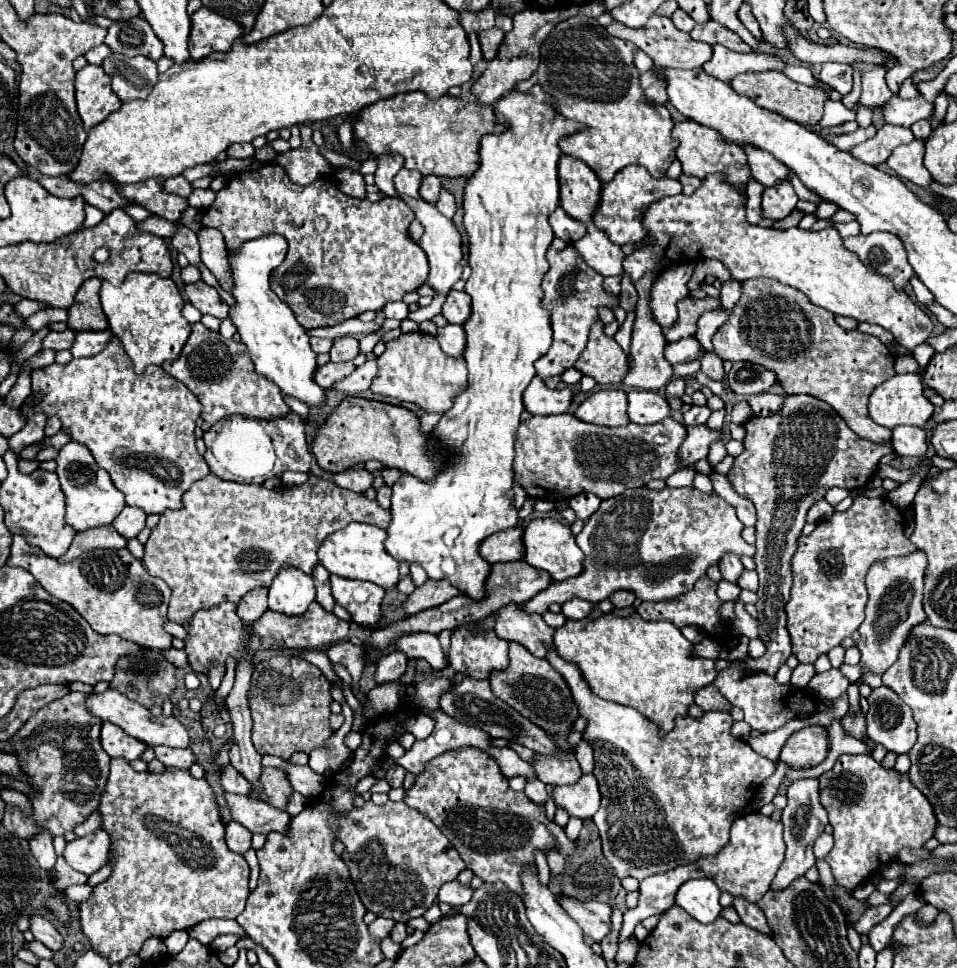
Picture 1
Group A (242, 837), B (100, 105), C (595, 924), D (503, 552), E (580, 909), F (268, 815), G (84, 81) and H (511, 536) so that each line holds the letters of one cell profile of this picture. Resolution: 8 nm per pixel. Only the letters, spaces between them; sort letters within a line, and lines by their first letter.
A
B G
C E
D H
F

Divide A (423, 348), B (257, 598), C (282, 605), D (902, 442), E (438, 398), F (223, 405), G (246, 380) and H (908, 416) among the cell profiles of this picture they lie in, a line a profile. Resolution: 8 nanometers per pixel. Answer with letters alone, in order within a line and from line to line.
A E
B
C
D
F G
H

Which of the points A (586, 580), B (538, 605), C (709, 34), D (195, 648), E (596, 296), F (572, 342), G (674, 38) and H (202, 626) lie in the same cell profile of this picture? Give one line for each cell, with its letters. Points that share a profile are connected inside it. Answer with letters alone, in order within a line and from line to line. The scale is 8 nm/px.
A B
C
D H
E F
G

